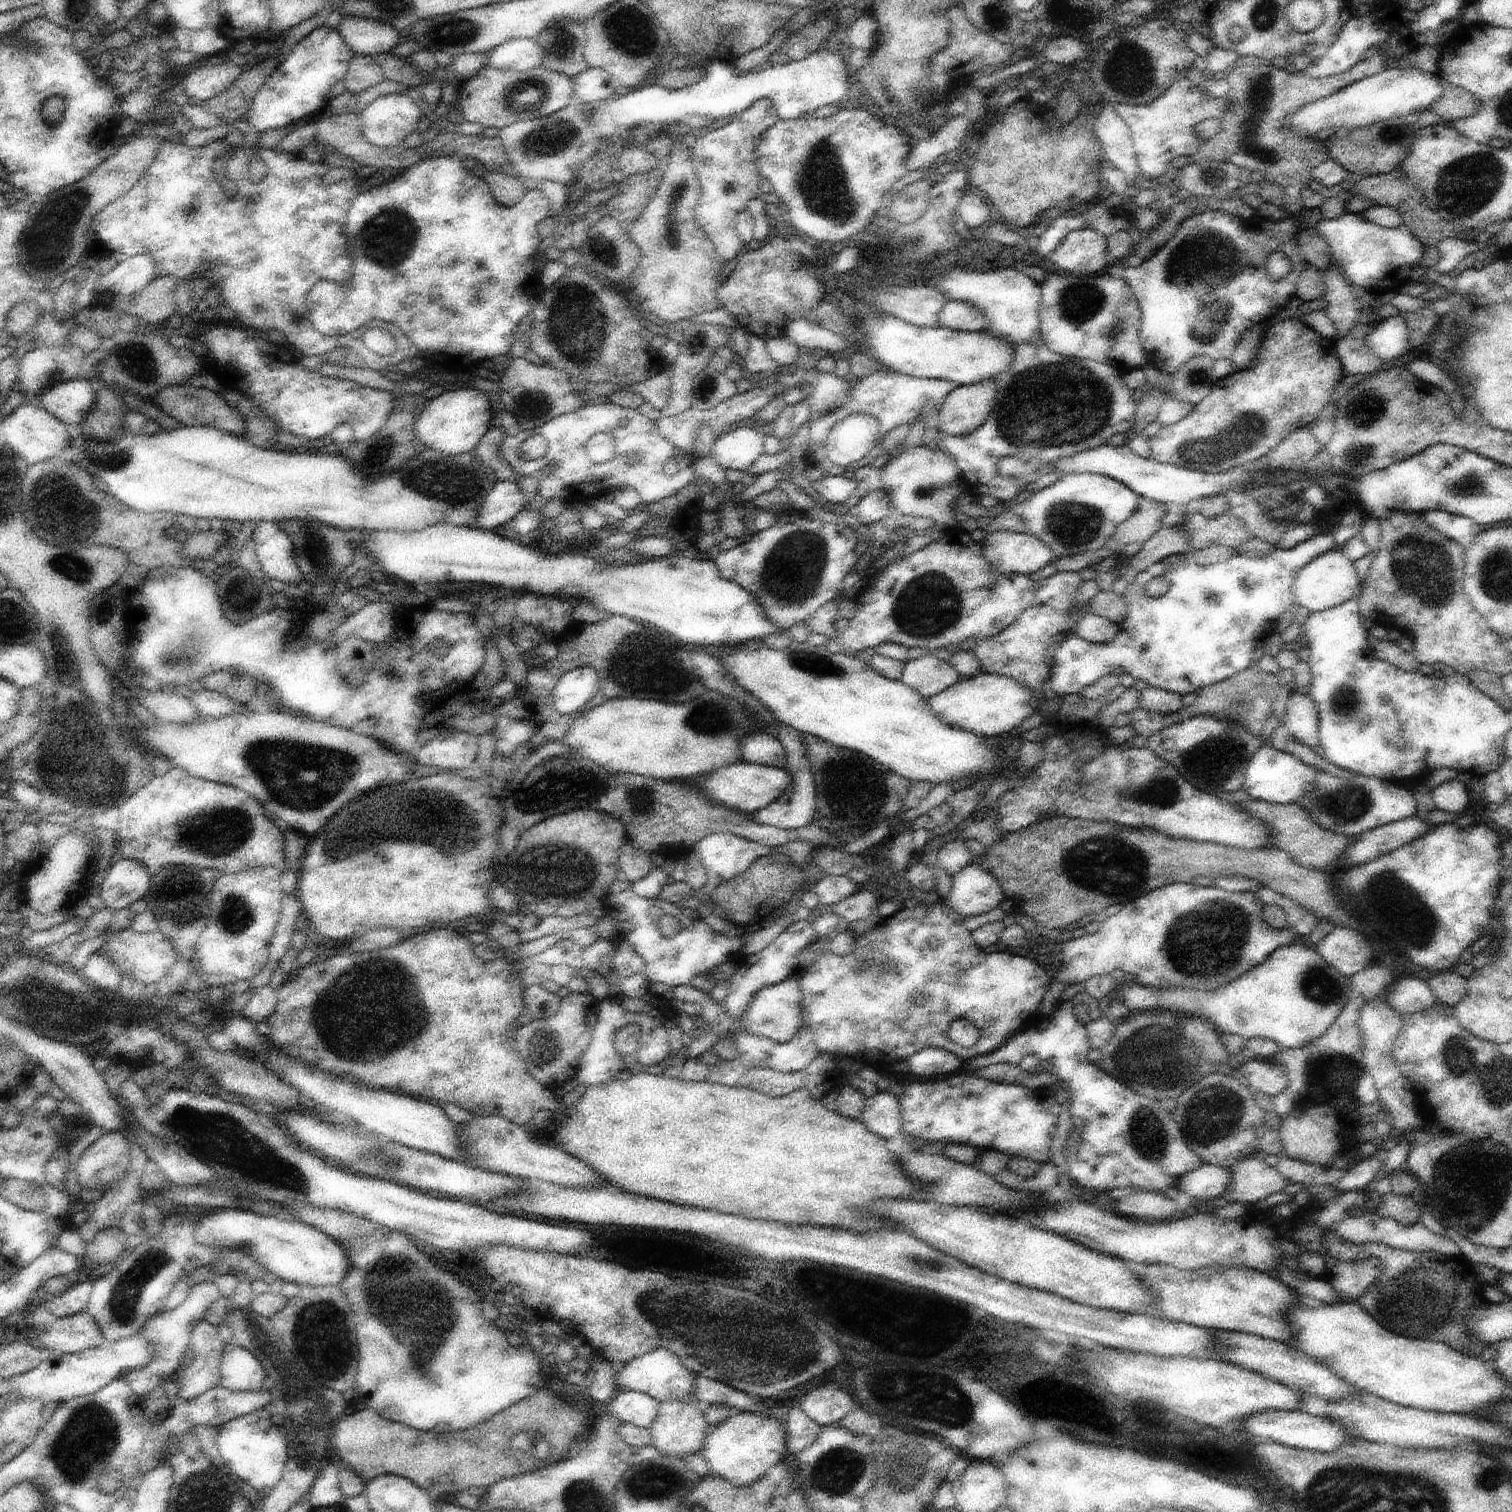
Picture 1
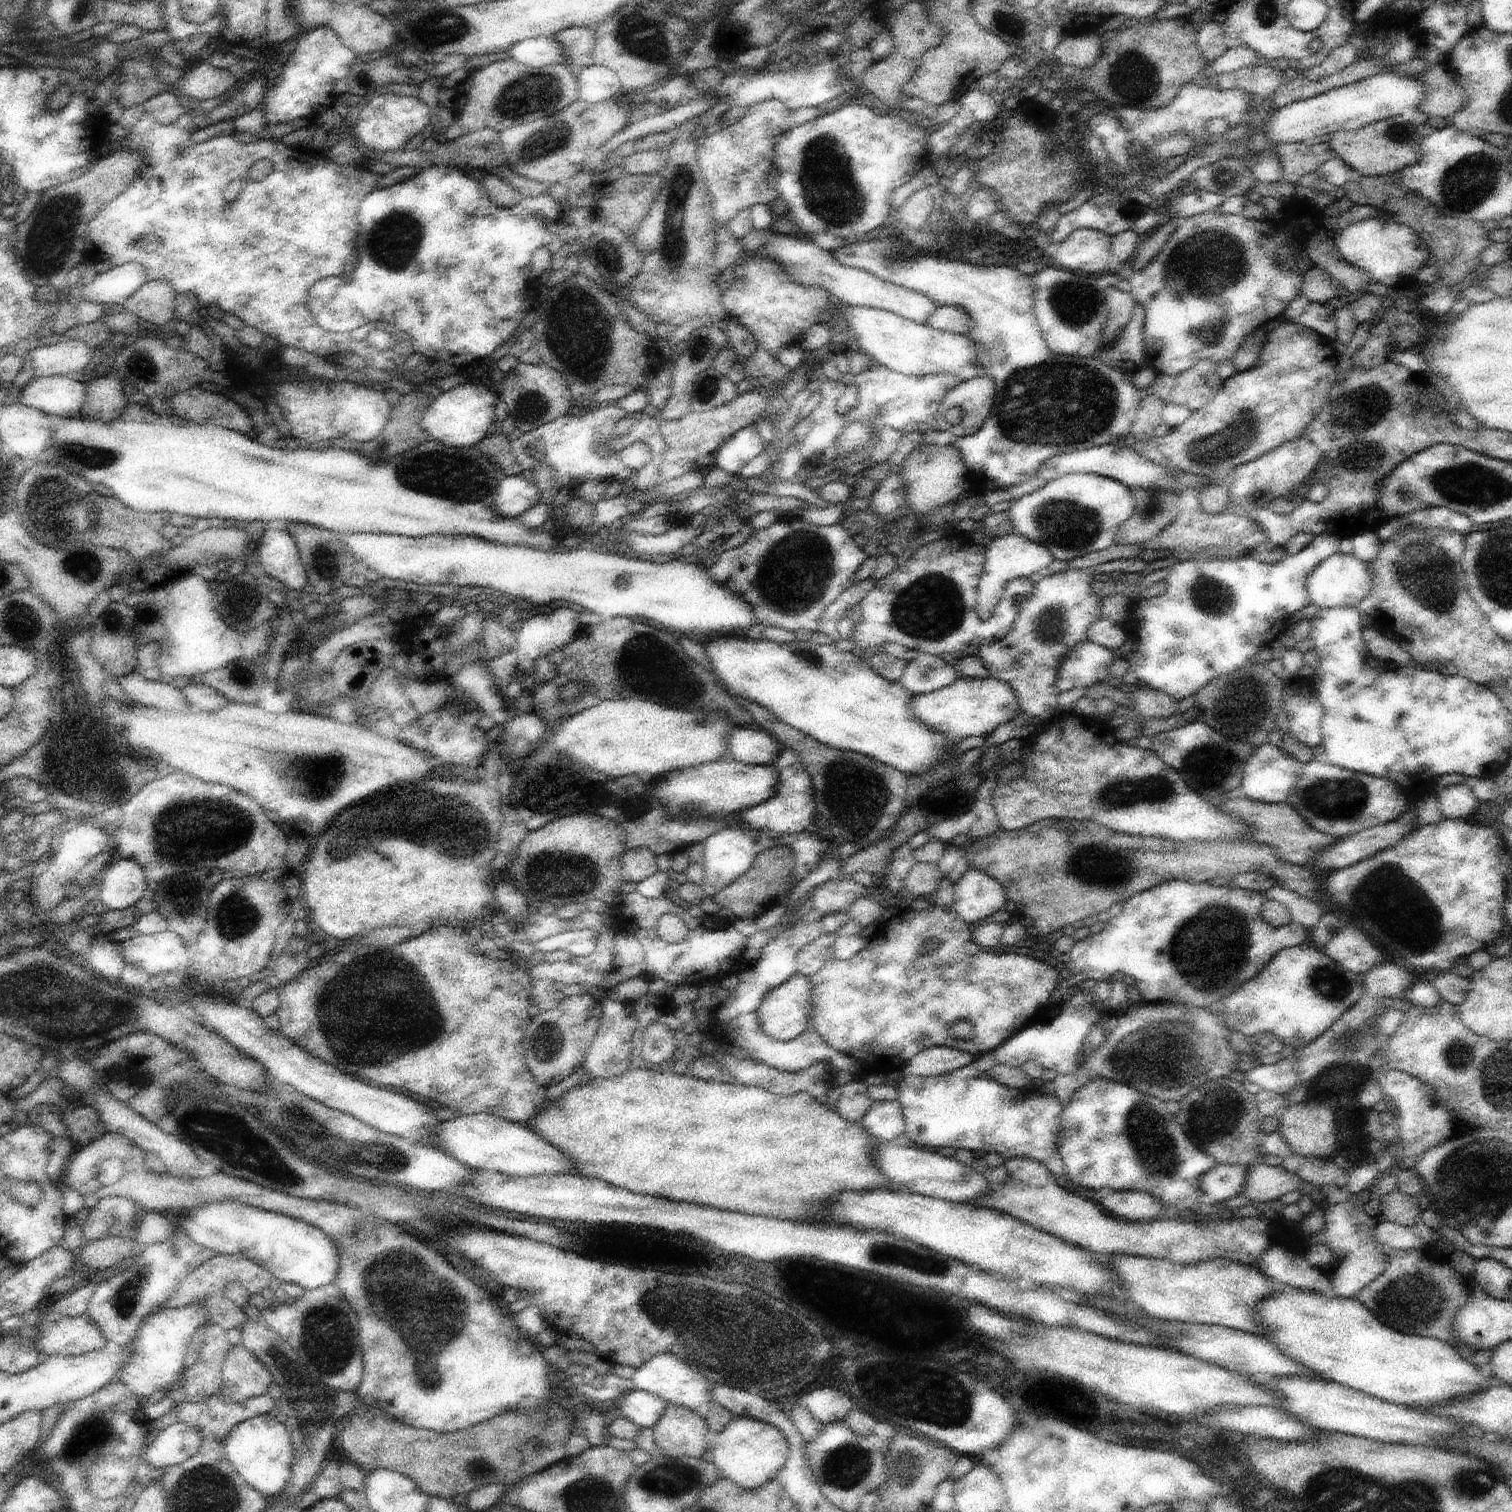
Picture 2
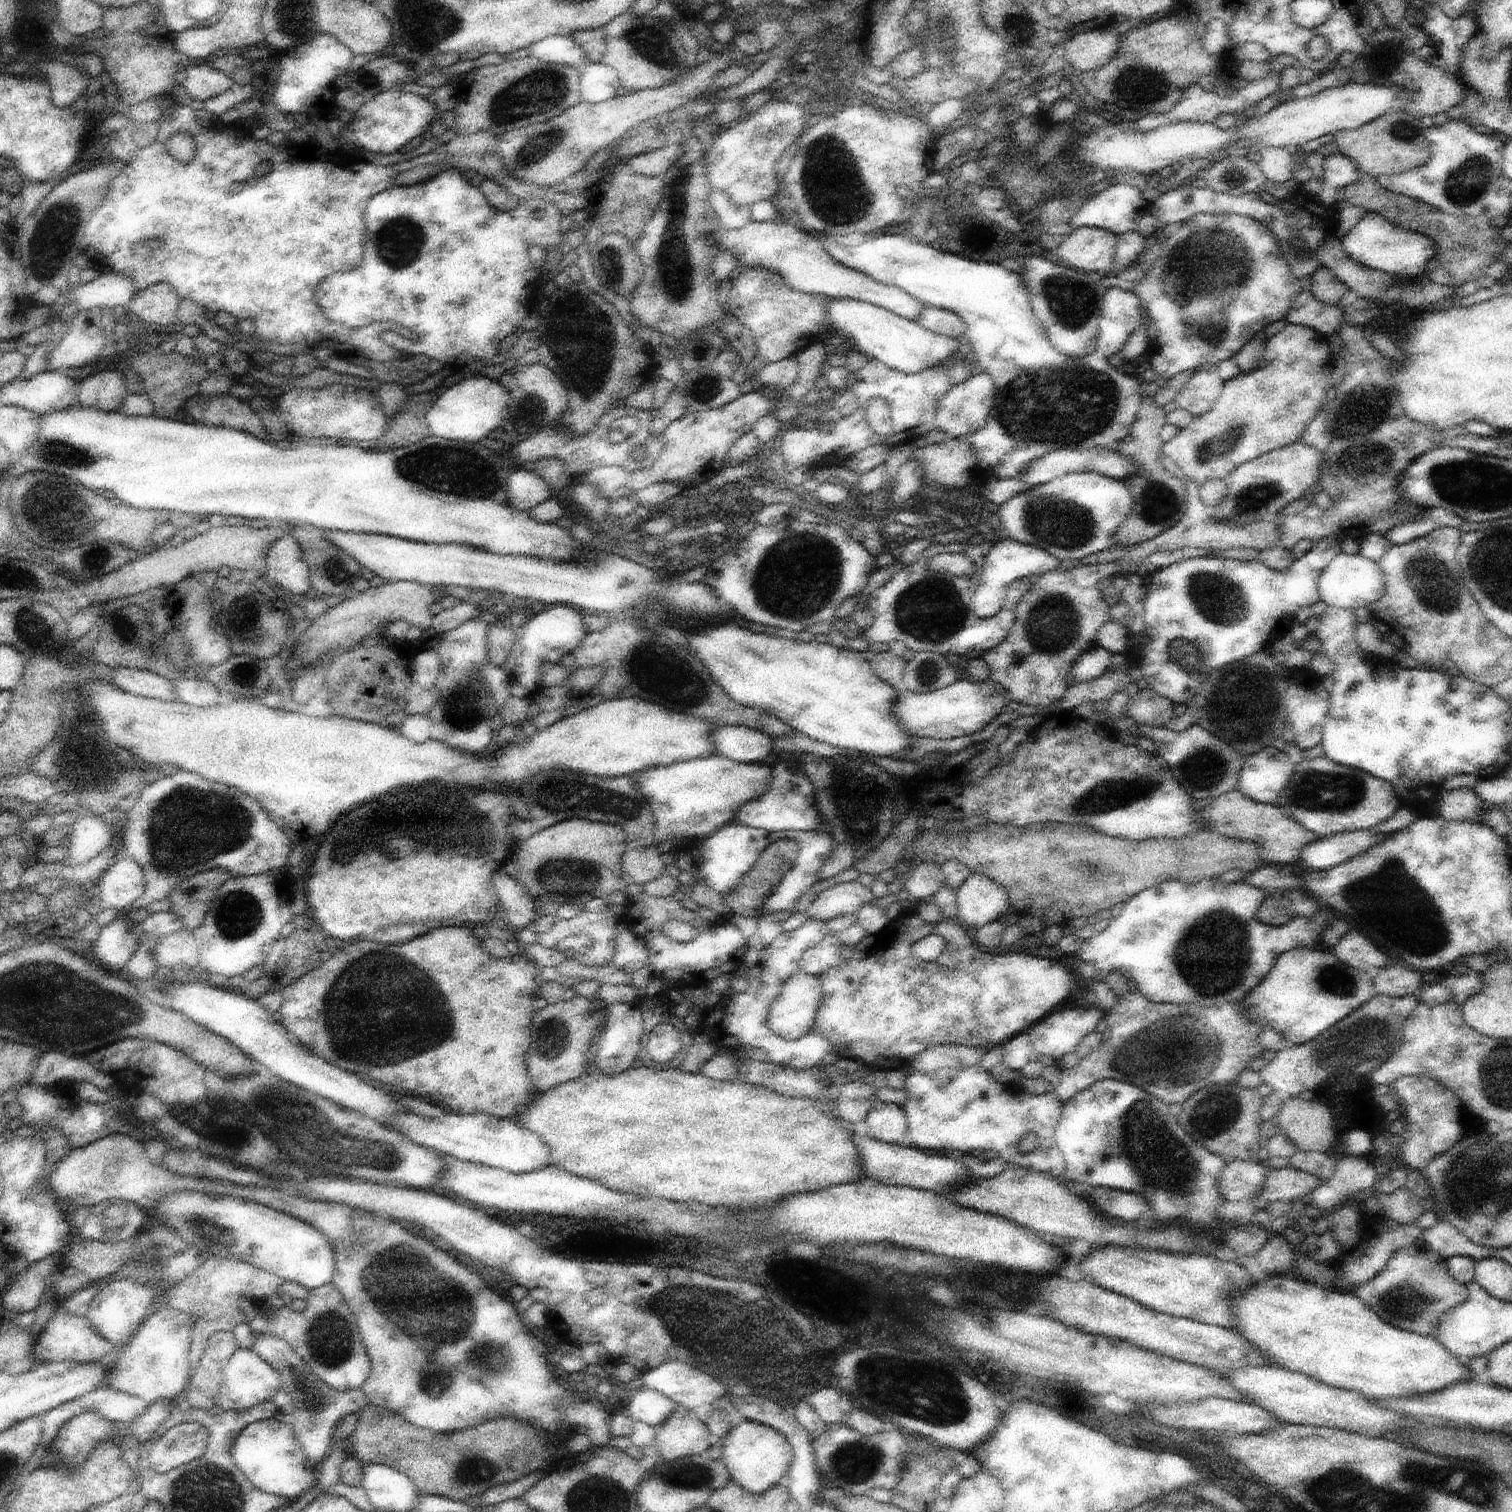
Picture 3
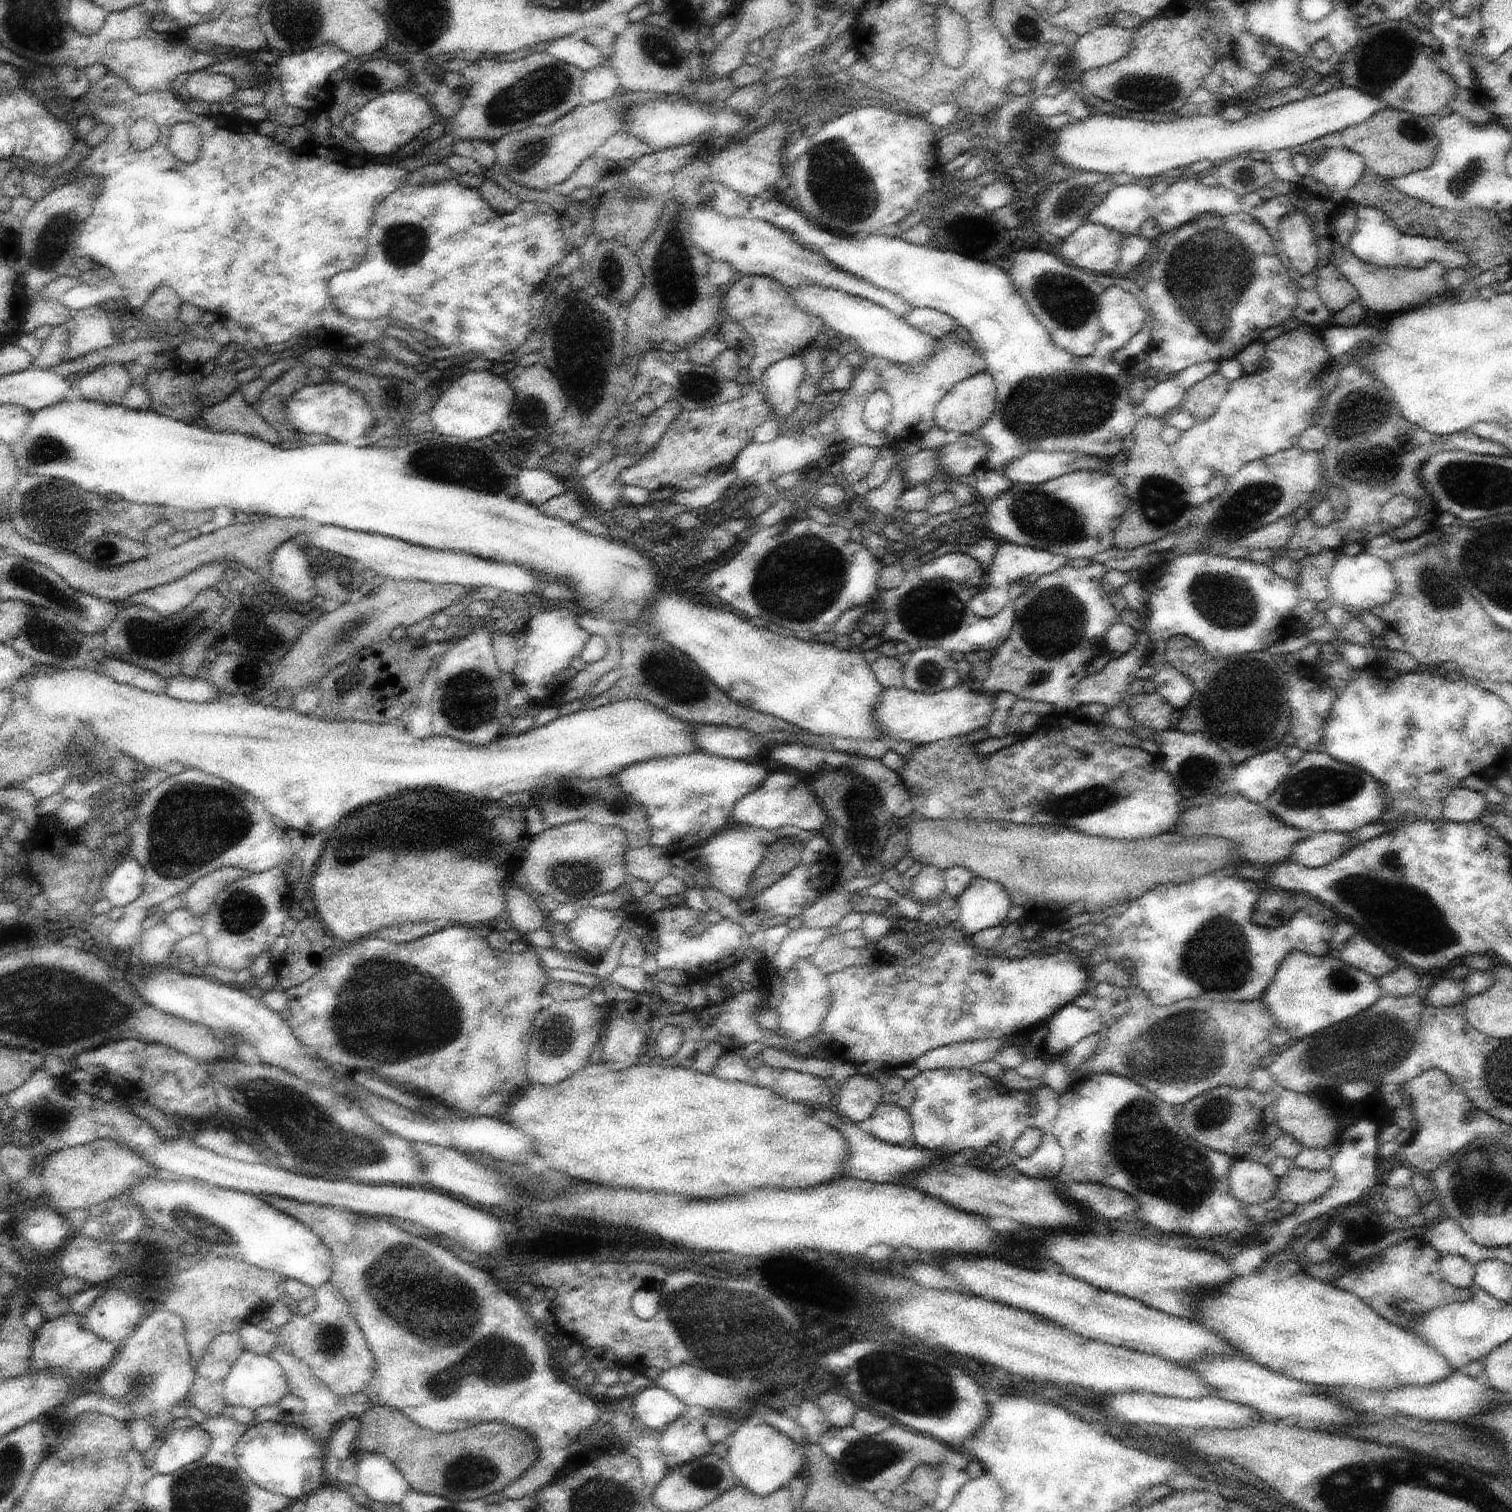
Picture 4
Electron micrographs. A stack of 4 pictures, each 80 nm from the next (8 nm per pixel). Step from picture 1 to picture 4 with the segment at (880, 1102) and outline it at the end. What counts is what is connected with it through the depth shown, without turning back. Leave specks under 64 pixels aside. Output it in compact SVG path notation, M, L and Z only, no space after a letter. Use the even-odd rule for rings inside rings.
M884 1103L876 1107L870 1122L872 1134L887 1143L903 1146L906 1140L914 1140L913 1120L909 1110L894 1103Z

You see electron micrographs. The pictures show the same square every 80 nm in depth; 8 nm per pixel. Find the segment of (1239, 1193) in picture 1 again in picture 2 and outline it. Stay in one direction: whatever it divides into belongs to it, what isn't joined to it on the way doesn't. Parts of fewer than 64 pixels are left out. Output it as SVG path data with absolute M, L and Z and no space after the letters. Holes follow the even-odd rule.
M1252 1163L1243 1195L1254 1201L1280 1199L1288 1192L1302 1189L1305 1180L1282 1166Z

